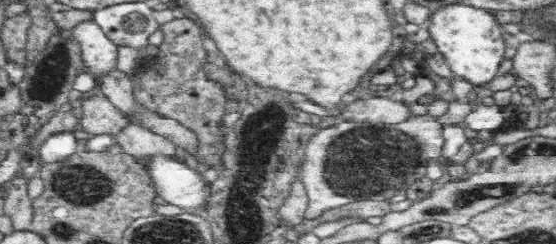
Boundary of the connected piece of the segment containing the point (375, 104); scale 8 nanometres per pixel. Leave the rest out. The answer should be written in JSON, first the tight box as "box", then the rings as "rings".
{"box":[339,96,412,125],"rings":[[[361,96],[339,113],[345,121],[395,125],[412,116],[407,106],[403,102],[389,101],[384,97]]]}

